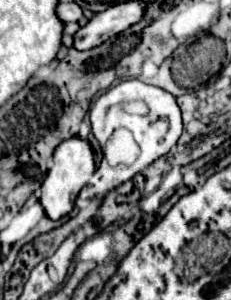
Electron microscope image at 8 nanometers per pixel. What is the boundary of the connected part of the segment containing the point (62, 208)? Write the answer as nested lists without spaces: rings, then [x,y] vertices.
[[[72,137],[68,141],[62,141],[56,151],[54,151],[54,167],[48,171],[44,183],[42,183],[42,195],[40,195],[40,205],[44,207],[46,215],[52,221],[58,221],[72,213],[74,201],[80,193],[80,189],[88,183],[90,175],[94,173],[94,153],[88,141]]]

